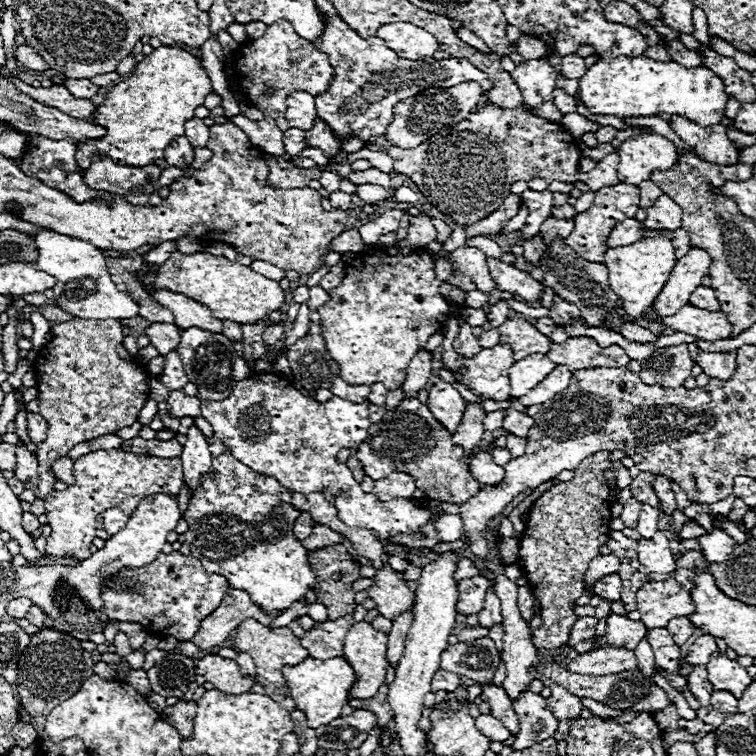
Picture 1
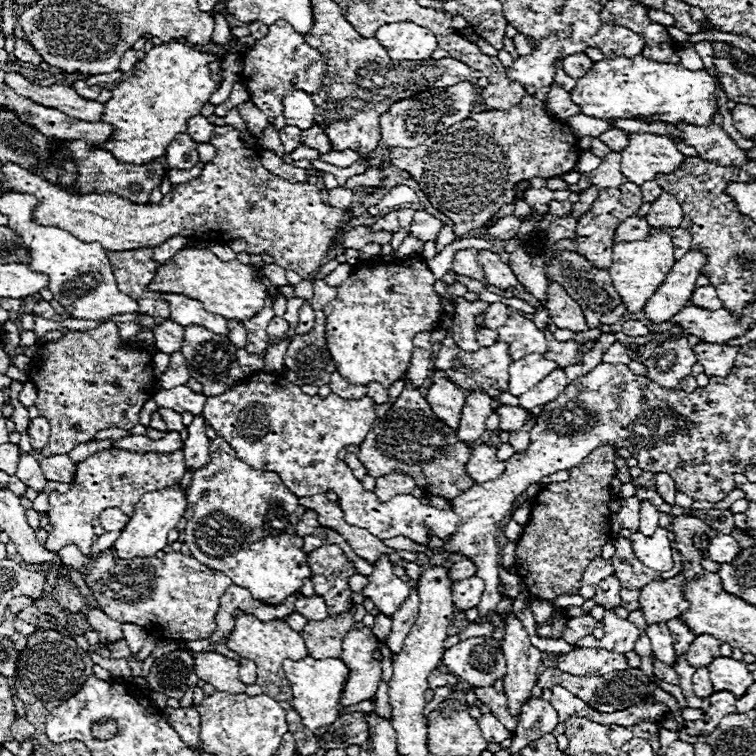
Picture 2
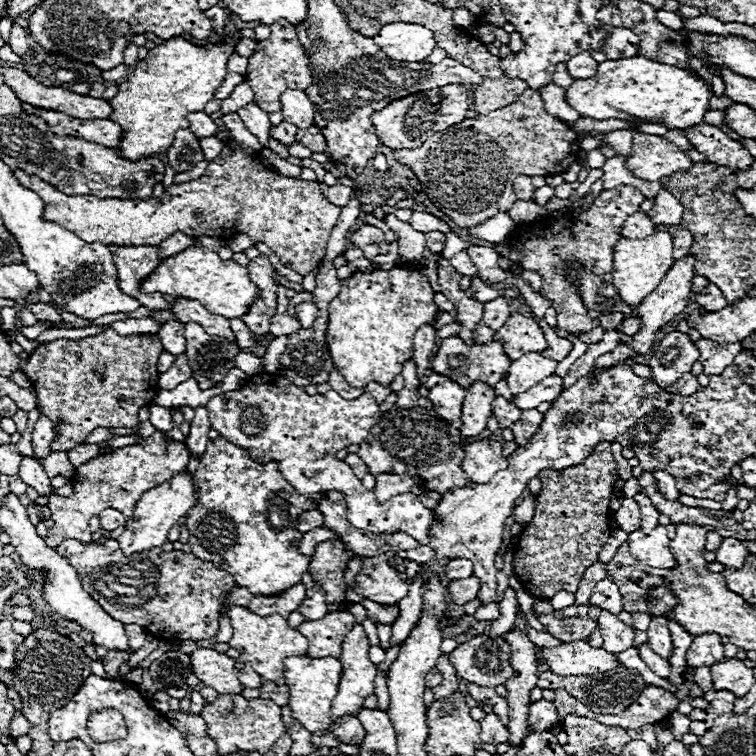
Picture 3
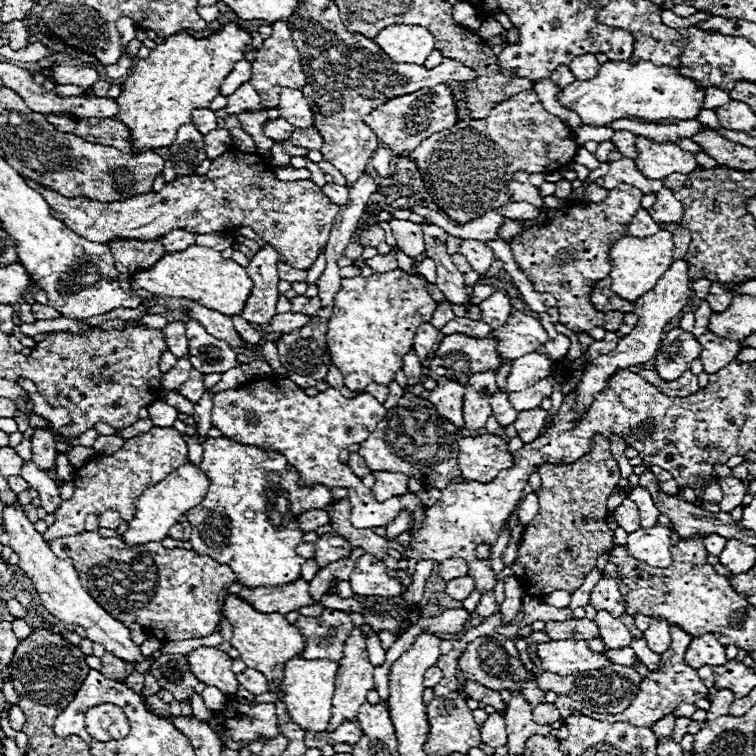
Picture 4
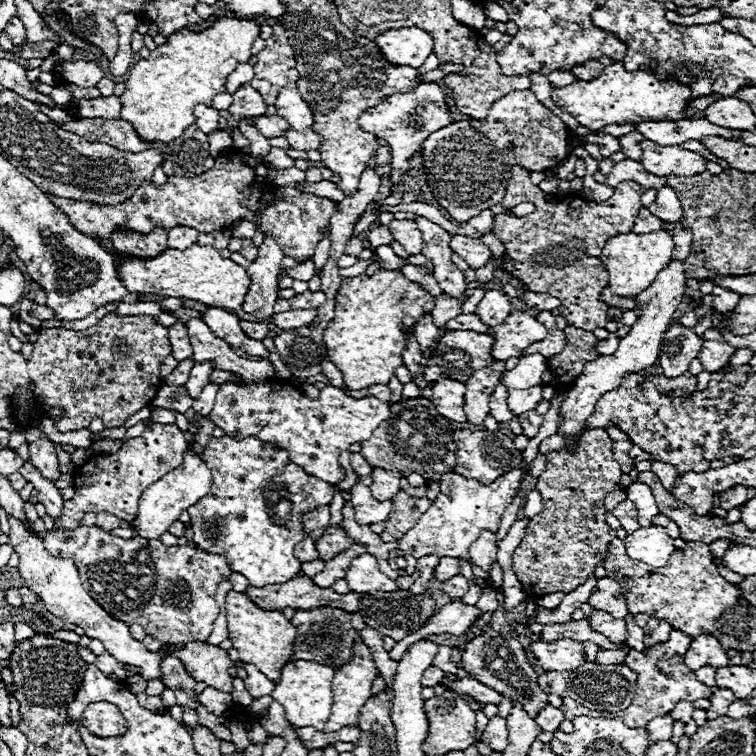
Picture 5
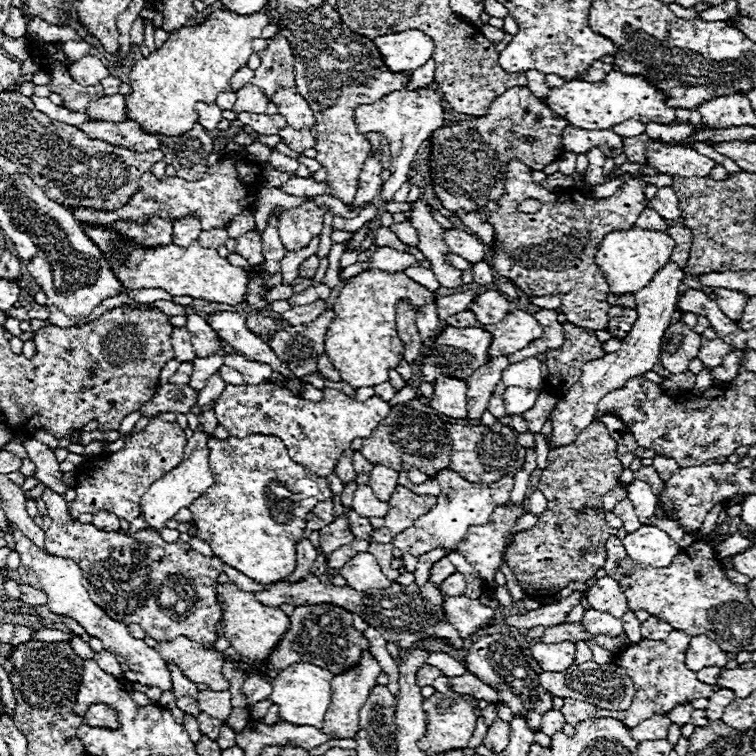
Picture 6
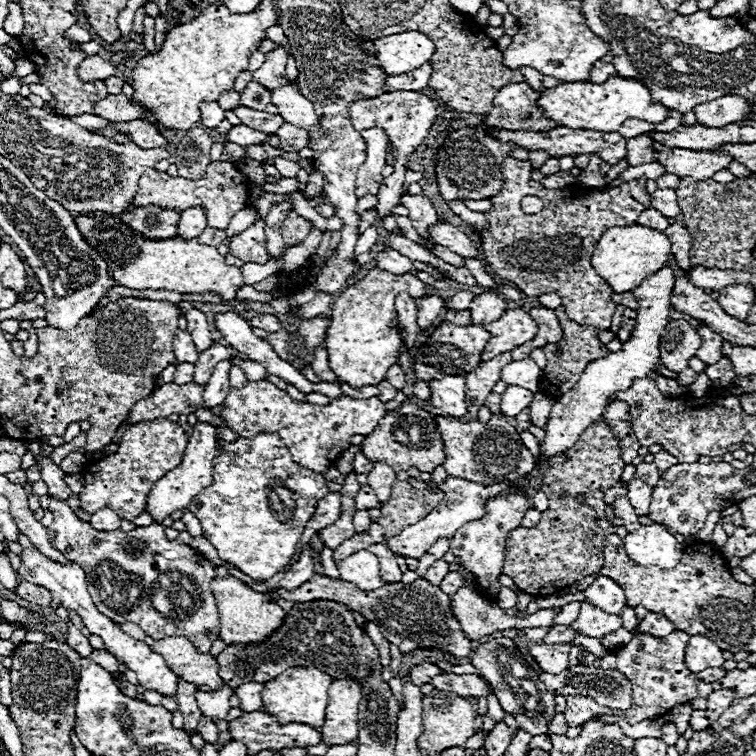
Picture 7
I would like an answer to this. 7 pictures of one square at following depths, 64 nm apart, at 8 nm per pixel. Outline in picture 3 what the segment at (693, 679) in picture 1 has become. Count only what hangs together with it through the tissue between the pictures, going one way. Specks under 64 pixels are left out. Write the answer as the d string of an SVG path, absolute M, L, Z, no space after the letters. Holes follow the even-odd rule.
M702 666L702 670L694 670L694 682L698 682L698 688L702 692L712 690L712 674L708 666Z

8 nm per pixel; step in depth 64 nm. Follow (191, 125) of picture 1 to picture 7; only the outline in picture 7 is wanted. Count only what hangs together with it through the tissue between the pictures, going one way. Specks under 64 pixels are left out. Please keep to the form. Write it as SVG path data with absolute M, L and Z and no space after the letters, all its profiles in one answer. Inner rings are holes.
M202 102L198 108L200 108L200 122L208 128L216 128L224 120L224 110L218 106L218 102Z

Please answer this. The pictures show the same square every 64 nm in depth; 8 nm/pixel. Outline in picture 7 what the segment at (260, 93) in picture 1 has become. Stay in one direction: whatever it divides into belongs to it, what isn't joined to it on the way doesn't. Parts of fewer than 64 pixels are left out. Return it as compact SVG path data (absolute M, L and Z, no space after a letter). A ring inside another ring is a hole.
M276 46L266 54L264 64L254 72L254 82L268 88L270 92L278 86L288 86L290 80L286 76L286 64L288 64L288 52L284 46Z

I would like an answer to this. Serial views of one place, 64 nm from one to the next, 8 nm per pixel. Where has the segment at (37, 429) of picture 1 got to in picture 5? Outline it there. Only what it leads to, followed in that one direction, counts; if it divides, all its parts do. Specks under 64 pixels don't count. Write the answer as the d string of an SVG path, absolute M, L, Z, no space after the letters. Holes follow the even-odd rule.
M46 436L38 442L30 444L30 462L40 470L44 478L50 478L52 482L60 478L58 470L58 458L56 458L56 444L48 440Z

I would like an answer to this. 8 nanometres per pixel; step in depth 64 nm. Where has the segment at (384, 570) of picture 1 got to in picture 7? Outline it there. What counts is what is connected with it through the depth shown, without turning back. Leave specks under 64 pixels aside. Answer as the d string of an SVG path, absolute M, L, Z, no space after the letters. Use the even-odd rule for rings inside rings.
M360 550L336 566L340 570L340 578L344 582L356 584L360 590L376 590L386 584L380 576L378 558L368 550Z

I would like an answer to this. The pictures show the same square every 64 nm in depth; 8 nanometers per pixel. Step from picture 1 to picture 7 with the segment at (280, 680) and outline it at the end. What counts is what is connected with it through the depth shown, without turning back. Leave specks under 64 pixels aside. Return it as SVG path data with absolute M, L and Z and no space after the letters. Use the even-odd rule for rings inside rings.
M234 576L214 578L212 590L220 610L220 638L226 644L262 644L284 622L286 612L276 602L268 602L264 594L250 590Z

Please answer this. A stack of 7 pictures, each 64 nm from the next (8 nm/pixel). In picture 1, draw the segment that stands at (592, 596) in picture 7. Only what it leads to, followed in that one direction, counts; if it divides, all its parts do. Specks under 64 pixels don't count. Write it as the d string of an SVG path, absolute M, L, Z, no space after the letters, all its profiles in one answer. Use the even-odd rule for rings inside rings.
M608 574L594 584L594 594L608 602L620 600L620 590L622 590L622 578L618 574Z

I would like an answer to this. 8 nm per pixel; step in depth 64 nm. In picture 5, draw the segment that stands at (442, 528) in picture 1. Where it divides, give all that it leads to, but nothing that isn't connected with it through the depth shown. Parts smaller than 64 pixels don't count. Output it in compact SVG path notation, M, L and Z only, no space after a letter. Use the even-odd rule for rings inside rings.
M277 379L262 384L222 384L210 414L210 420L228 436L238 440L254 436L270 442L286 450L288 458L302 466L306 474L328 484L340 484L346 476L338 462L340 452L352 442L370 438L386 418L390 418L390 406L374 396L358 400L334 386L326 386L316 400L310 400L291 383ZM356 482L352 486L352 506L356 510L356 522L360 526L370 526L376 522L384 522L388 520L388 516L394 512L394 504L392 500L386 502L378 502L368 486L362 486L360 482Z

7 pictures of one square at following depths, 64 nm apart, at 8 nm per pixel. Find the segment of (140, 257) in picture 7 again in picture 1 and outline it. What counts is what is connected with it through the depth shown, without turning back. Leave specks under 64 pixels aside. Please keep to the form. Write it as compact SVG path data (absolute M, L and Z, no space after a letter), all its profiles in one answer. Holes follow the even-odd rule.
M180 252L170 254L170 258L158 268L154 286L186 294L188 298L202 302L202 306L206 306L210 314L214 314L214 318L232 320L236 324L254 324L274 310L280 310L286 302L286 292L276 280L264 278L250 266L242 266L222 256L212 256L204 252L194 252L188 256L182 256Z

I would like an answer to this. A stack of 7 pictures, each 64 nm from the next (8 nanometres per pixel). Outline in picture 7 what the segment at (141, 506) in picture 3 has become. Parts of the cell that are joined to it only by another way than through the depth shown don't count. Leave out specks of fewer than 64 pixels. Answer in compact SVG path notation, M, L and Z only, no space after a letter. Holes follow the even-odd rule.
M198 422L194 426L194 432L192 436L188 438L188 446L184 450L184 458L182 458L182 464L174 470L170 470L164 478L160 478L152 490L148 492L148 498L146 498L146 512L152 516L154 524L162 524L164 518L168 518L172 512L176 510L182 510L186 508L192 498L196 494L200 494L204 488L208 488L214 480L212 480L212 460L214 456L220 452L220 448L216 446L218 438L216 438L216 428L208 422Z

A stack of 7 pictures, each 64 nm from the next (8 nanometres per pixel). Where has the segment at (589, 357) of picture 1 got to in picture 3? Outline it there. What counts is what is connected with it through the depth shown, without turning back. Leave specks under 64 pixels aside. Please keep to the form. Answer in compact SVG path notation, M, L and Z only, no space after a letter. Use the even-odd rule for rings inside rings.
M544 320L540 322L540 326L542 326L542 332L546 334L546 340L548 340L548 348L544 350L546 358L554 358L556 362L564 360L570 354L570 350L572 350L572 342L566 340L566 338L558 338L556 332Z

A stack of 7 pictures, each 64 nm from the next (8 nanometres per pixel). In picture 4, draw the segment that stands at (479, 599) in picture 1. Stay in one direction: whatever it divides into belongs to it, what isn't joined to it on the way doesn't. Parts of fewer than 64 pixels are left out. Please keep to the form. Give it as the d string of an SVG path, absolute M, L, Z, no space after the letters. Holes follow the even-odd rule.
M466 576L466 578L454 578L446 584L446 594L458 602L466 600L470 596L470 592L474 590L476 586L476 580L472 576Z

